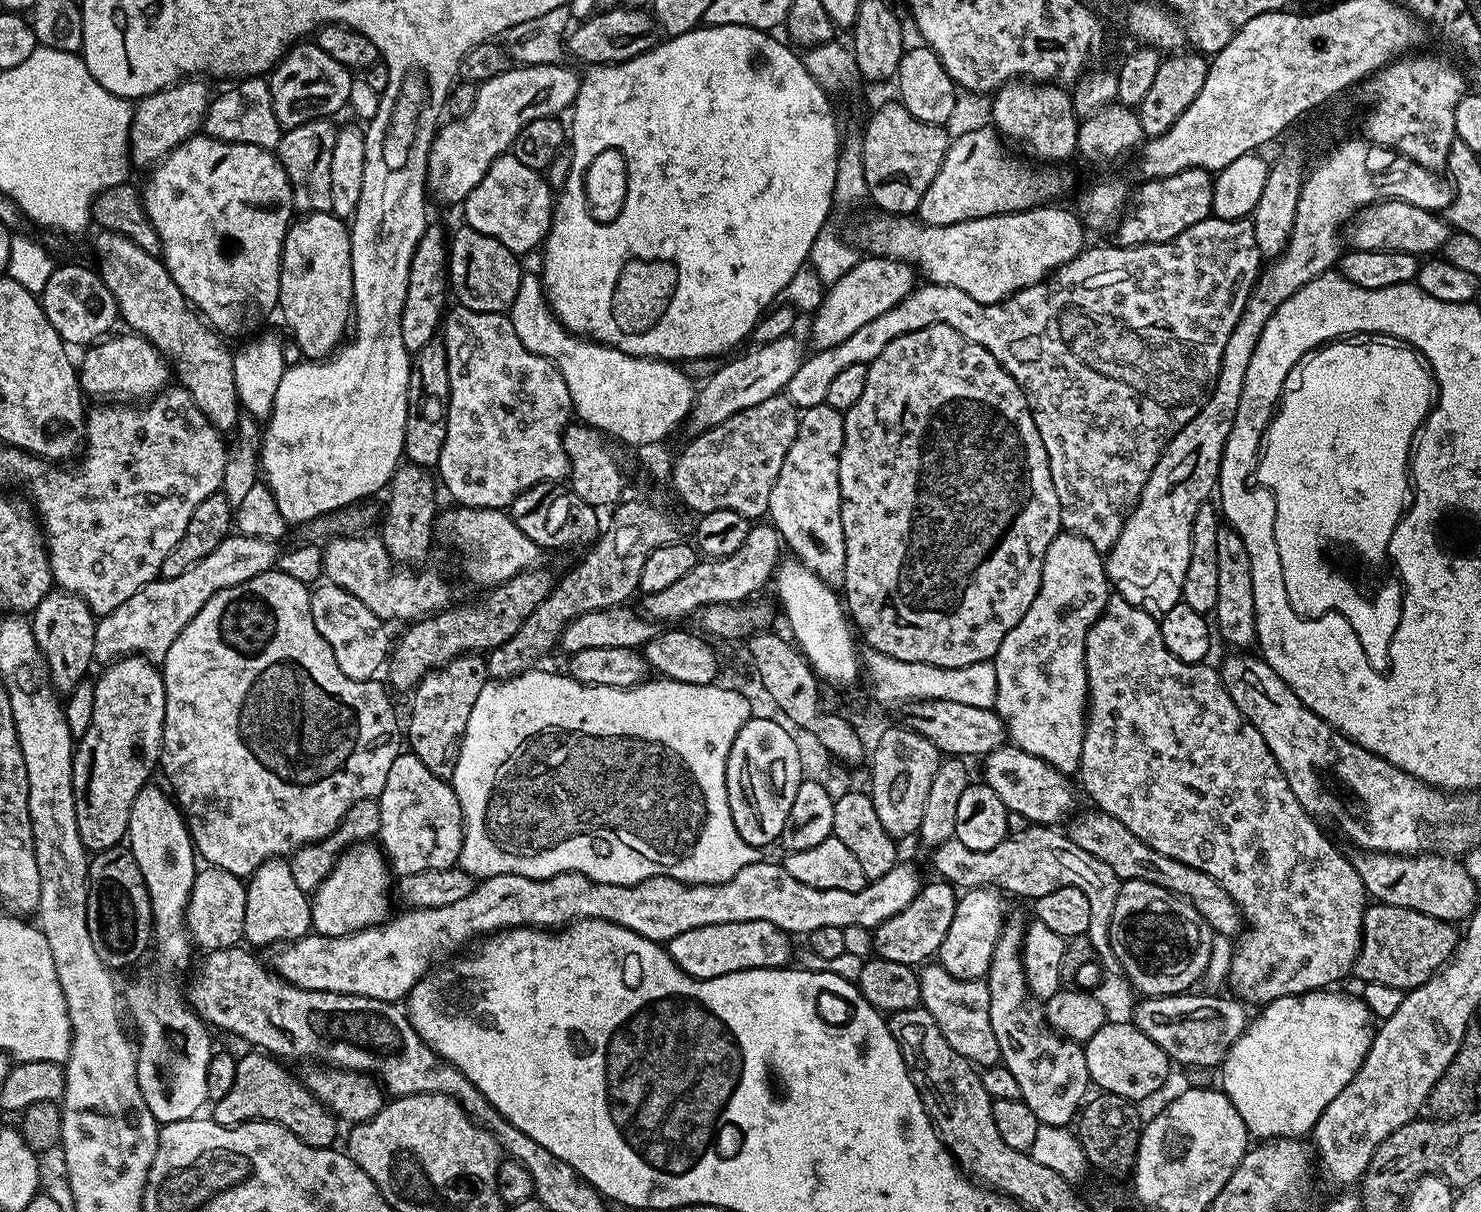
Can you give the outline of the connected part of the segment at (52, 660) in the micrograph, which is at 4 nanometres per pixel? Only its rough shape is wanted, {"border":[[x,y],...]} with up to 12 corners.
{"border":[[53,590],[32,633],[57,693],[93,667],[97,617],[82,598]]}

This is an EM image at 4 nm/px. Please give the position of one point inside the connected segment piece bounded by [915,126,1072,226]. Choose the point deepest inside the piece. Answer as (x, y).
(978, 178)

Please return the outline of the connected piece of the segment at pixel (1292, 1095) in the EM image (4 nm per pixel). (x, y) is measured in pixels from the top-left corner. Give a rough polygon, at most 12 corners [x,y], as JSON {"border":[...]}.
{"border":[[1340,990],[1272,1000],[1222,1065],[1249,1137],[1307,1137],[1372,1045]]}

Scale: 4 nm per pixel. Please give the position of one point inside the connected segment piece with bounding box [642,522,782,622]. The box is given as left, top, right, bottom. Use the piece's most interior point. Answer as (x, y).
(734, 579)

